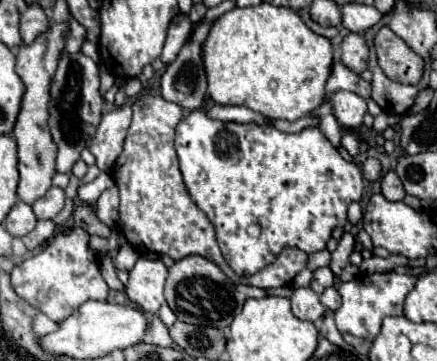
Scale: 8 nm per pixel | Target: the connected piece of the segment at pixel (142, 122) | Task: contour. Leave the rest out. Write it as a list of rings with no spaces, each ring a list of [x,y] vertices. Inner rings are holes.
[[[140,96],[132,102],[132,124],[128,128],[122,154],[116,158],[118,164],[112,170],[114,182],[120,192],[120,224],[122,234],[134,248],[146,248],[148,252],[168,254],[172,260],[180,260],[190,254],[200,254],[222,268],[222,272],[236,284],[248,284],[258,288],[276,288],[294,280],[294,276],[306,268],[308,254],[298,248],[284,248],[268,268],[252,274],[250,278],[240,278],[224,262],[214,224],[208,216],[192,202],[186,184],[178,168],[178,156],[174,150],[174,130],[184,118],[184,112],[178,104],[168,102],[160,96]],[[170,138],[170,142],[166,142]]]

